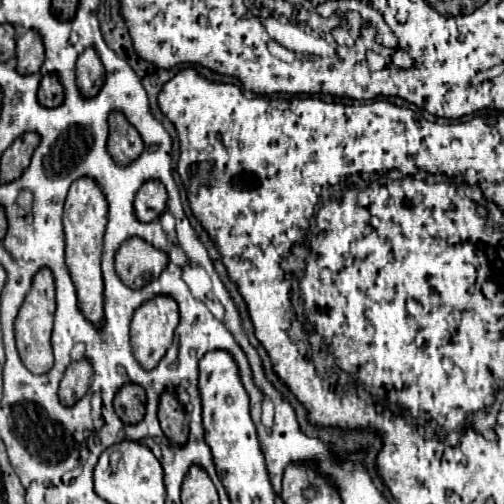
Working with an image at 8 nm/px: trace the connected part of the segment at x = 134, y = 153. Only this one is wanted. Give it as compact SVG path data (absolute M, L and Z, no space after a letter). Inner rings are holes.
M110 112L108 124L110 124L110 138L108 138L110 156L118 164L134 162L144 150L144 142L138 130L126 120L122 112Z

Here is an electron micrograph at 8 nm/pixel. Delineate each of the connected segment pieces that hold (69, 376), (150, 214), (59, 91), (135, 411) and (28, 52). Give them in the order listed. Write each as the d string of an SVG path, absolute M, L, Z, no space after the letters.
M86 356L82 360L70 364L64 372L62 382L60 382L58 396L60 396L62 404L66 404L66 406L76 404L88 392L92 374L94 374L94 370L92 370L92 364Z
M146 180L140 186L136 194L136 202L134 202L138 220L142 222L156 220L166 210L166 202L168 202L168 192L164 184L160 180Z
M46 74L40 80L38 100L46 108L54 108L54 106L62 104L62 100L64 100L64 88L62 88L62 84L60 84L60 80L58 80L56 74Z
M124 384L114 396L114 410L124 424L142 420L146 408L146 390L140 384Z
M28 30L26 34L22 34L18 38L18 42L16 42L16 56L18 56L16 70L20 74L34 74L34 72L38 72L42 62L44 62L42 36L36 30Z

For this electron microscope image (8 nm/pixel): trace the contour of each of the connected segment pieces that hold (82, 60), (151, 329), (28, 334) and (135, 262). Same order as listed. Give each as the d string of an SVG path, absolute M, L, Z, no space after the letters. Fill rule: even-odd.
M92 46L86 48L78 56L78 62L76 62L76 82L78 82L80 92L86 98L94 96L102 88L104 76L106 76L106 70L104 70L100 56L96 54L96 50Z
M158 294L134 310L130 338L136 360L144 368L154 368L172 344L178 326L178 304L172 296Z
M40 268L32 280L32 288L26 294L20 312L16 316L14 328L16 328L16 346L20 352L20 358L24 366L34 374L44 374L52 368L54 356L52 356L52 324L54 324L54 312L56 312L56 294L54 294L54 276L50 268Z
M138 236L122 242L114 260L120 280L130 288L142 288L168 266L168 254Z

